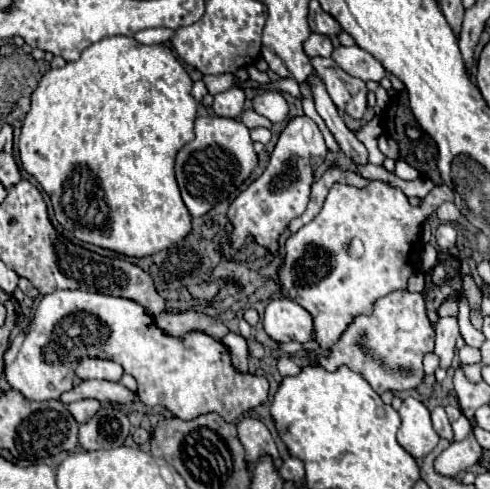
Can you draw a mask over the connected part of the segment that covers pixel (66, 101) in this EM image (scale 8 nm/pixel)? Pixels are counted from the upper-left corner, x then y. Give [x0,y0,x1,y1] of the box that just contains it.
[18,36,198,256]

